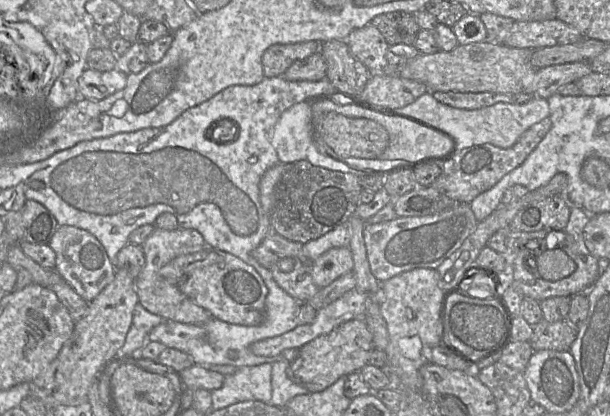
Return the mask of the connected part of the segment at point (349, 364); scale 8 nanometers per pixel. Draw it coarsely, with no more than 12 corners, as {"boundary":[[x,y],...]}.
{"boundary":[[363,318],[298,349],[291,381],[310,393],[368,364]]}

